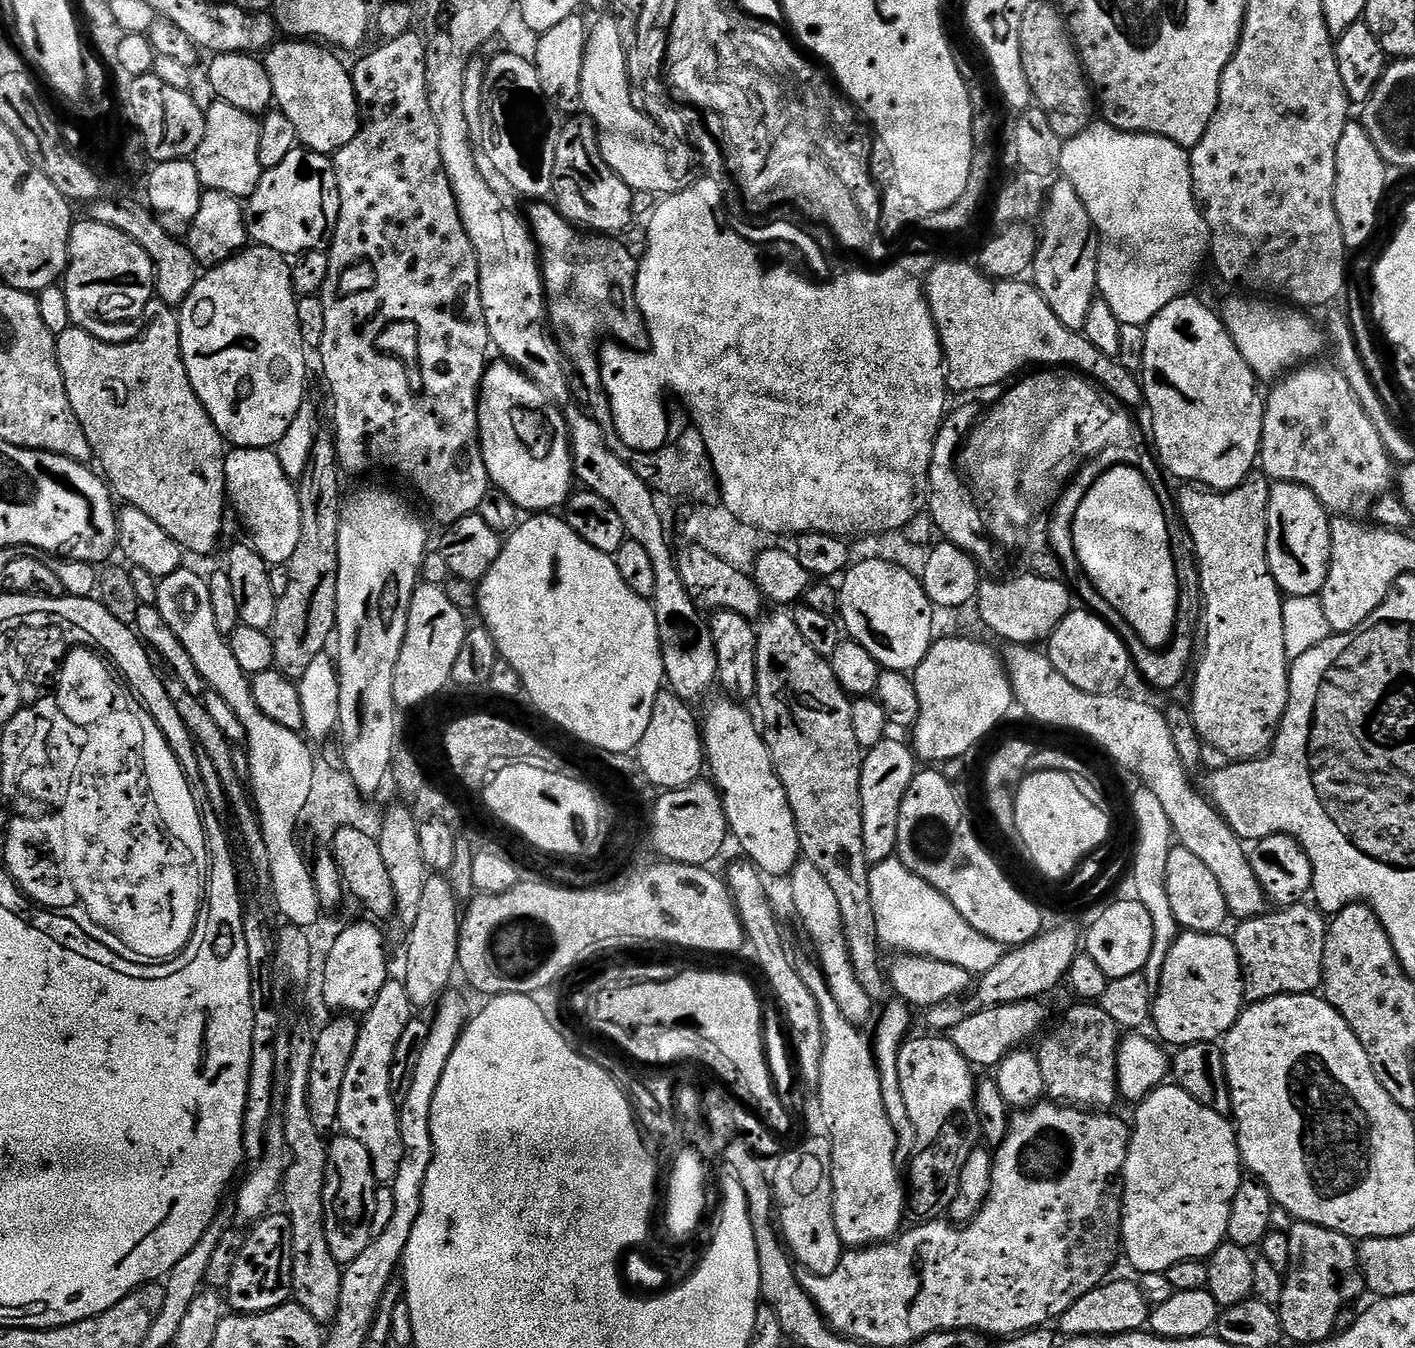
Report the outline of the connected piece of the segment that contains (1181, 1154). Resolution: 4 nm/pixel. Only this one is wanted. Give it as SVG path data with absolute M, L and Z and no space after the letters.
M1168 1082L1159 1088L1155 1088L1149 1096L1139 1101L1136 1112L1136 1125L1130 1128L1130 1139L1128 1142L1128 1153L1124 1163L1124 1175L1122 1177L1122 1199L1124 1210L1120 1218L1120 1235L1122 1237L1122 1252L1128 1260L1140 1272L1167 1273L1170 1266L1187 1260L1207 1261L1214 1250L1218 1250L1220 1244L1225 1243L1228 1234L1228 1223L1230 1222L1230 1206L1234 1202L1234 1194L1238 1194L1238 1186L1242 1179L1242 1161L1240 1159L1240 1147L1236 1144L1236 1130L1233 1121L1228 1116L1218 1114L1202 1102L1194 1102L1186 1090L1177 1088L1175 1083Z

